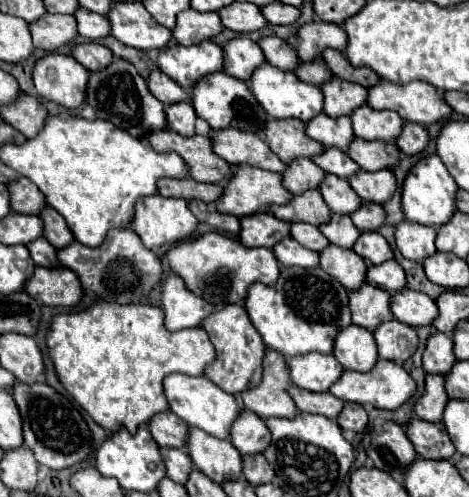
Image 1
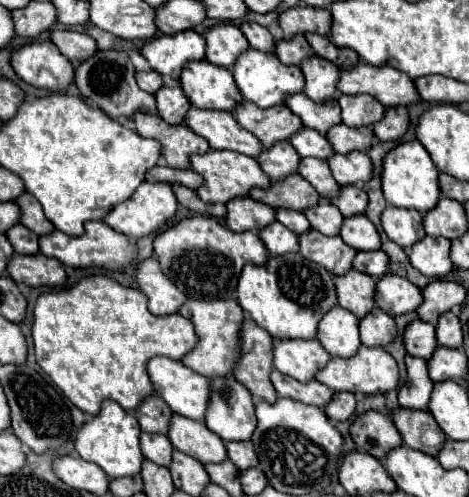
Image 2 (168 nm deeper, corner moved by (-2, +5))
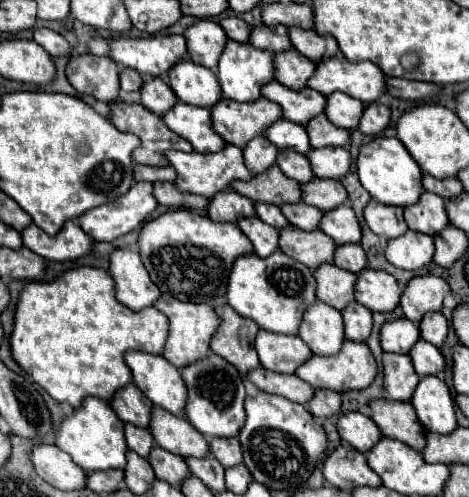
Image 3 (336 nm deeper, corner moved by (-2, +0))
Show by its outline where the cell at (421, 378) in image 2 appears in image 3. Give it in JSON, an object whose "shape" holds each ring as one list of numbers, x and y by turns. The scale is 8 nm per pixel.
{"shape":[[382,354,382,372,386,398,408,402,420,380,420,376,412,370,410,358,406,354]]}

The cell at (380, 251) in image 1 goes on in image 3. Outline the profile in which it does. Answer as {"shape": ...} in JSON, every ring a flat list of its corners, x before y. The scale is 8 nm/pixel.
{"shape":[[338,206,330,212,324,212,320,230,334,238,336,244,358,244,360,242,360,224,350,206]]}

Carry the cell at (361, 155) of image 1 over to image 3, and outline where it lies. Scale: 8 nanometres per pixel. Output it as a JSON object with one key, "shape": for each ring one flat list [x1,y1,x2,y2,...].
{"shape":[[324,114,314,116,306,124,306,132,310,138,312,148,324,148,324,146,346,146,350,142,350,132,344,128,334,126]]}

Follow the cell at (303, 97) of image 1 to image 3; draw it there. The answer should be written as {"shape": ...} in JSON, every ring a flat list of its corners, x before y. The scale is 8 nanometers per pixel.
{"shape":[[226,40,222,56,218,60,218,82,222,88,222,96,236,102,254,102,258,100,260,88,274,80,272,54,268,50,258,50,252,44,238,44,234,40]]}

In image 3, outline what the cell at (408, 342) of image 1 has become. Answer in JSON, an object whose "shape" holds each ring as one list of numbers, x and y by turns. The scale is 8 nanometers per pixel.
{"shape":[[350,302,346,310,342,310,342,320,344,320,344,336,354,342,364,342,370,336,372,330,372,312,358,304]]}

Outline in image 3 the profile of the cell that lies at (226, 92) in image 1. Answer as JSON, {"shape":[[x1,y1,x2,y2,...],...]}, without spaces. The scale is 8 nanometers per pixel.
{"shape":[[192,60,178,62,178,66,174,66,174,70,168,74,168,84,178,100,194,106,210,108,222,98,214,72,194,64]]}

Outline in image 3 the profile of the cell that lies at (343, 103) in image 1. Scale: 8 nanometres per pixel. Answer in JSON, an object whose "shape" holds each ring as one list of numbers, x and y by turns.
{"shape":[[294,48,274,54,274,76,276,82,290,88,304,88,306,80,314,74,314,62,298,54]]}

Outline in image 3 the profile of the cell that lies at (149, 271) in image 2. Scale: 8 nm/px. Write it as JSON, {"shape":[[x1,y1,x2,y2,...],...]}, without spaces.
{"shape":[[116,248,110,254,110,274,114,278,116,298,132,310,152,306,160,298,160,290,148,278,136,250]]}

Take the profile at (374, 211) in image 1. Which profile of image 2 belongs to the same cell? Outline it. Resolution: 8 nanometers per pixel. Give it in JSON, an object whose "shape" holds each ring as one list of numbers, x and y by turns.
{"shape":[[348,185,348,187,342,187,342,193,330,203,334,203,344,217,354,217,366,211,366,201,368,201,366,191,360,185]]}

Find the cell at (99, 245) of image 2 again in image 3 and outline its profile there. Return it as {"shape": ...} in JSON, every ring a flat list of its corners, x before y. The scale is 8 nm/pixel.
{"shape":[[66,222,56,236,48,236,38,226,30,224,22,232,22,244,46,260,74,260,88,254,92,248,92,238,76,222]]}

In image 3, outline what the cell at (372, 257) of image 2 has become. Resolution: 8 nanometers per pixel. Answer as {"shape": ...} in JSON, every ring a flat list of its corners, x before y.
{"shape":[[342,244,334,250,334,264,350,272,360,272,366,268,366,254,360,244]]}

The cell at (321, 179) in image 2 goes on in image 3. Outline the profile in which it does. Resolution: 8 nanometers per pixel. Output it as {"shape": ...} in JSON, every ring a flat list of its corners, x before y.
{"shape":[[278,150,278,158,276,158,276,164,280,166,280,170,296,180,296,182,308,182,314,178,312,170,310,170,310,162,304,154,294,154,292,150]]}

